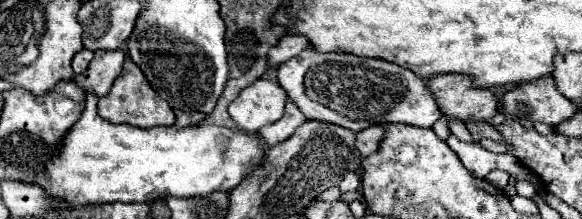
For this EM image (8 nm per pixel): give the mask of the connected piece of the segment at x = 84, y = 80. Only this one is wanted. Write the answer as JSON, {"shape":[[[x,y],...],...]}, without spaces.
{"shape":[[[112,50],[112,52],[94,52],[94,60],[88,66],[86,74],[74,76],[78,84],[86,92],[96,92],[98,96],[104,96],[110,92],[116,76],[122,72],[122,64],[126,60],[124,50]]]}

